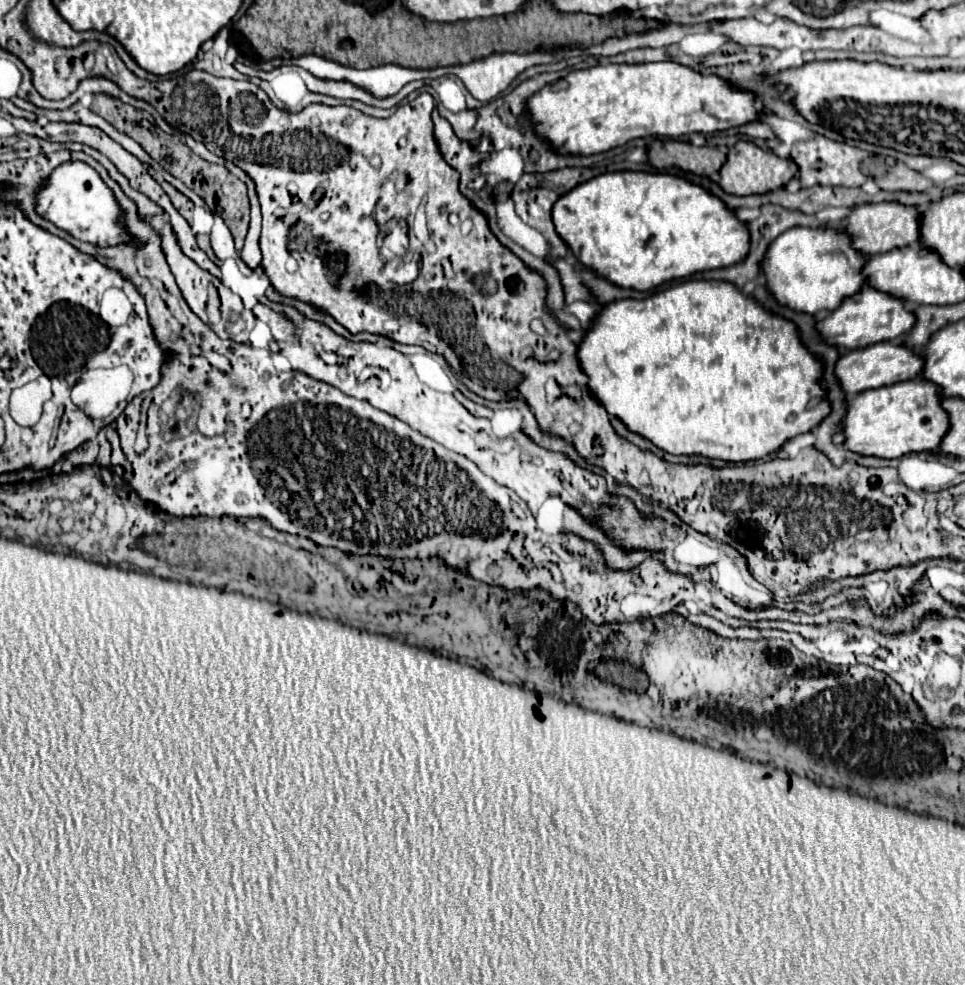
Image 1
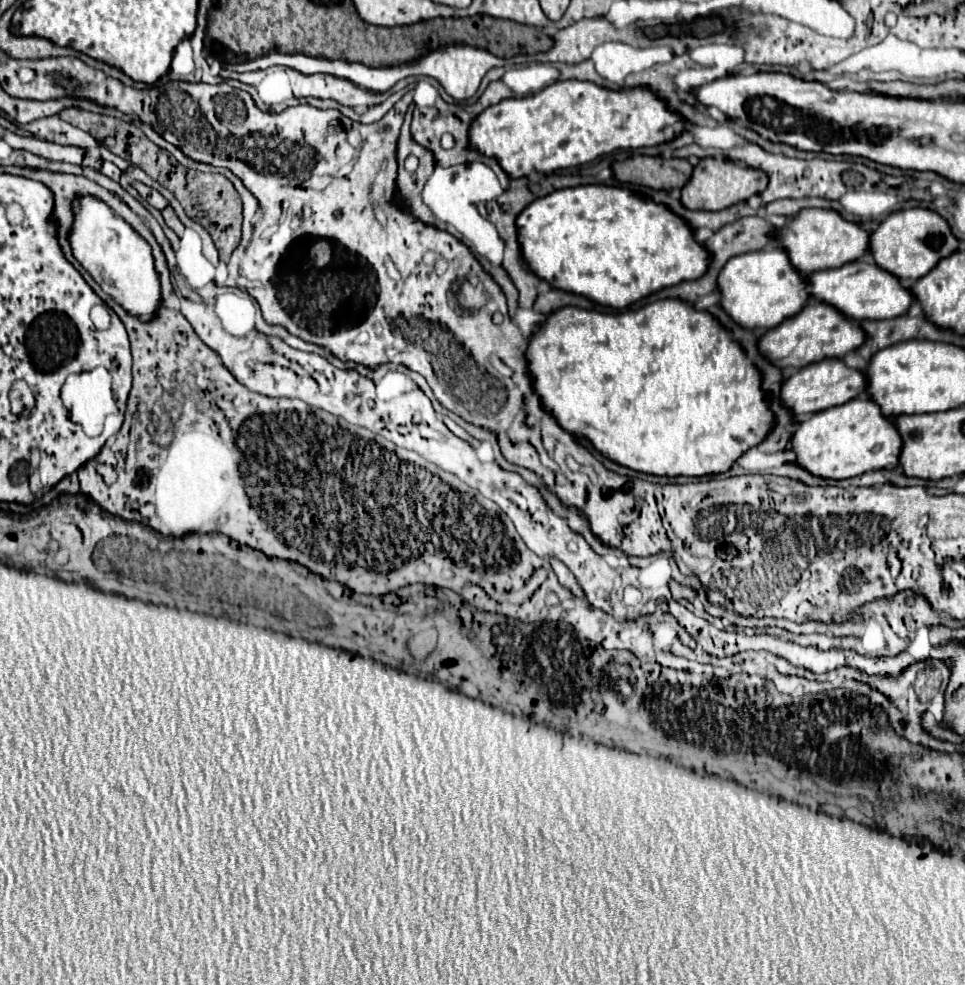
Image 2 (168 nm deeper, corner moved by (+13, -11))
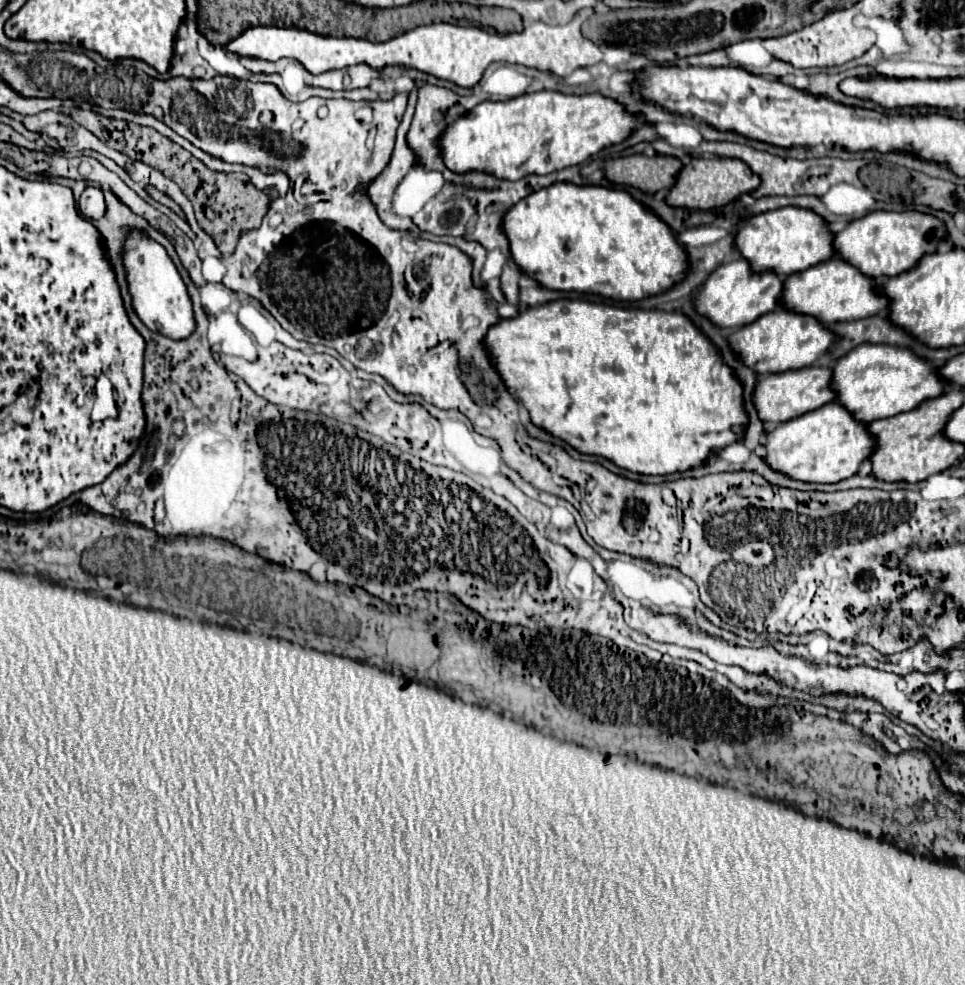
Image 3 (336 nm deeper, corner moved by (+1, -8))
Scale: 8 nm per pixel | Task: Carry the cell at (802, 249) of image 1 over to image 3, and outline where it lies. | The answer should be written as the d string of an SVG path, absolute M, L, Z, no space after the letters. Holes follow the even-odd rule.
M730 258L714 270L704 284L694 292L694 308L718 328L736 330L754 322L758 316L772 312L778 306L778 294L782 290L782 278L774 272L752 272L744 258Z

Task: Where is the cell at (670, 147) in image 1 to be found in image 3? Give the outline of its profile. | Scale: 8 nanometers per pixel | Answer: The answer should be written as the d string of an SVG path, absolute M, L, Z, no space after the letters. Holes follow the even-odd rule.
M626 156L626 158L612 158L604 162L606 178L612 184L626 184L634 186L646 194L656 194L660 190L668 190L674 184L676 174L680 172L682 164L678 158L672 156Z

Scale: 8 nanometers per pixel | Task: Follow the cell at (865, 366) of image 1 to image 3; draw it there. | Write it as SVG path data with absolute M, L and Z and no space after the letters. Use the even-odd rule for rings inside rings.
M798 368L782 374L770 374L766 378L756 380L756 388L752 392L752 404L758 412L758 418L766 426L774 426L786 420L792 420L796 416L802 416L810 410L820 408L822 404L828 404L836 398L836 394L830 388L832 372L830 368Z

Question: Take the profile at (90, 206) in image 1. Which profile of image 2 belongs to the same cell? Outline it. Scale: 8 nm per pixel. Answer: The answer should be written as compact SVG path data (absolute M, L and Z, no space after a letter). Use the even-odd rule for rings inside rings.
M74 195L70 201L70 211L74 223L68 241L74 257L130 315L136 315L142 321L150 319L160 305L160 283L150 245L122 217L112 215L104 201L92 195Z

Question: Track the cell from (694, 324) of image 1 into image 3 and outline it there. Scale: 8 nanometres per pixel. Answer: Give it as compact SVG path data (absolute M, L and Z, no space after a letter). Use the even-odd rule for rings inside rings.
M556 300L542 306L530 306L514 318L500 318L490 332L486 332L486 356L490 356L490 364L498 368L506 388L514 392L514 398L528 410L534 426L544 428L554 438L568 442L580 454L602 456L616 466L636 472L636 474L672 474L684 472L696 466L702 466L716 448L724 448L742 438L746 430L748 416L742 404L742 386L732 374L732 370L724 364L718 350L708 342L708 338L694 328L694 324L678 312L664 310L640 310L640 308L614 308L608 304L594 304L584 300Z

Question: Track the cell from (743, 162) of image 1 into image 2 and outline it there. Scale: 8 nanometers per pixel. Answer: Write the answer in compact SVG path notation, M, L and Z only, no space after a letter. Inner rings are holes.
M706 157L706 159L700 159L700 163L694 167L690 181L682 189L682 203L688 209L720 211L736 205L738 201L752 197L754 193L762 193L766 187L768 187L768 175L764 171L752 169L752 167L738 167L730 159Z

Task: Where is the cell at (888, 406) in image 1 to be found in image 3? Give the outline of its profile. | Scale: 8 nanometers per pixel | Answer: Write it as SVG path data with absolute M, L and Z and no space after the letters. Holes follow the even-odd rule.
M830 402L766 432L766 442L762 446L766 448L766 464L776 472L800 482L830 484L854 476L874 452L874 444L876 442L868 434L866 424L854 420L838 402Z

